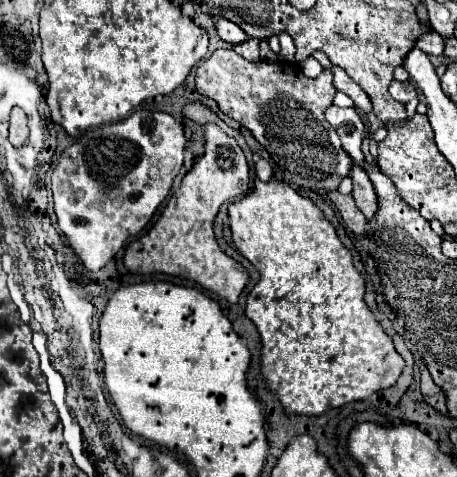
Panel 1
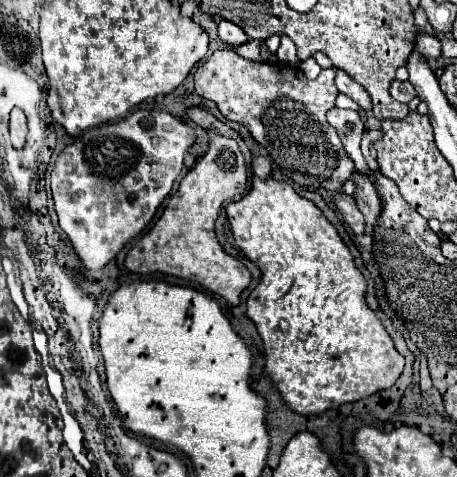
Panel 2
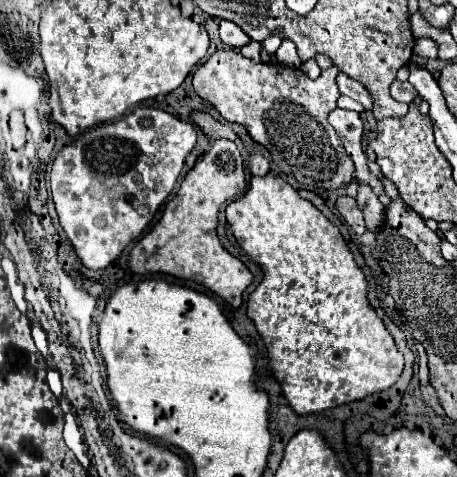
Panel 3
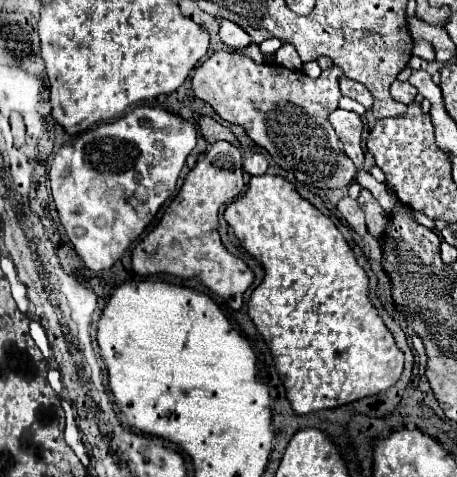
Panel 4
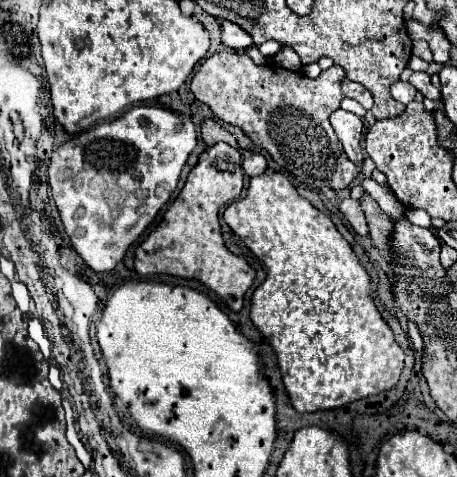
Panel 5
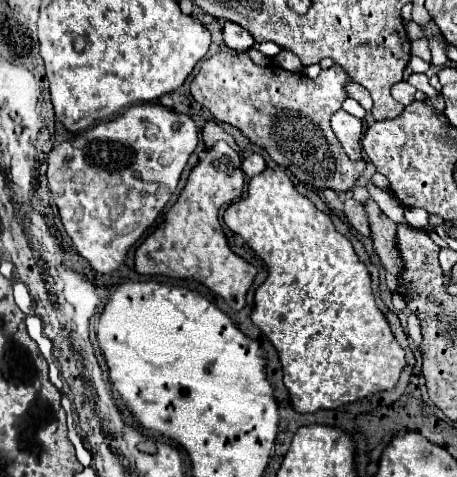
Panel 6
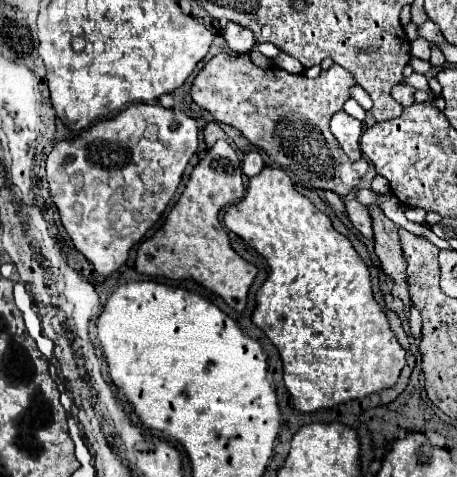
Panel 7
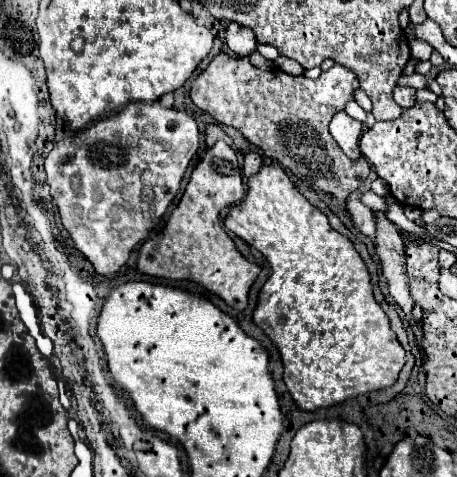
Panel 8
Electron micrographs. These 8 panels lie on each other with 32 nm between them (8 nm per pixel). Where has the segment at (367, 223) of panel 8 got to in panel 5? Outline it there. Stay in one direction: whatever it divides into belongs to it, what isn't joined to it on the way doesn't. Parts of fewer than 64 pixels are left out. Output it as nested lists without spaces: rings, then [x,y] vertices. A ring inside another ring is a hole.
[[[352,198],[342,200],[340,212],[346,216],[346,220],[350,222],[350,226],[352,226],[360,236],[368,236],[368,224],[366,224],[366,218],[364,218],[364,212],[362,212],[358,200],[352,200]]]

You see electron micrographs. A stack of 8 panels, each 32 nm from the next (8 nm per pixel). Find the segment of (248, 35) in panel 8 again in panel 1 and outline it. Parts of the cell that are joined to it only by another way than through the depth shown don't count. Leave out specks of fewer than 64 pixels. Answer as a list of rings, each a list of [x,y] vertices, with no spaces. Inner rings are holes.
[[[218,18],[216,28],[218,28],[218,36],[228,44],[240,44],[248,40],[248,36],[244,36],[244,30],[226,18]]]

